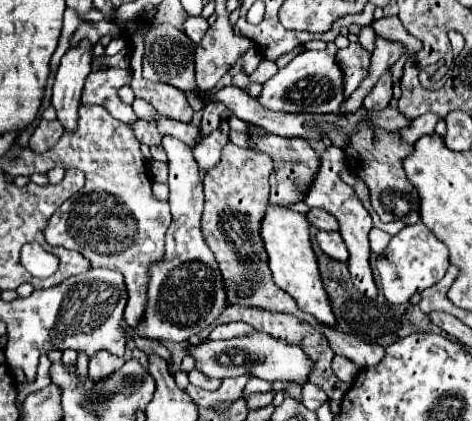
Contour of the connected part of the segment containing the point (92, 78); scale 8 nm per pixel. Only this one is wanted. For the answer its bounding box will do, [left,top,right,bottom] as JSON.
[84,70,136,122]

